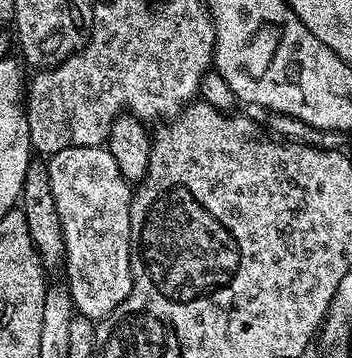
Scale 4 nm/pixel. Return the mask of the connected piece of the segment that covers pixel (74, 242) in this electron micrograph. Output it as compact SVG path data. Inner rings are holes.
M65 147L46 158L49 182L57 215L63 228L64 251L66 253L65 283L71 292L75 312L96 323L109 316L112 311L131 294L131 195L132 186L107 147Z

